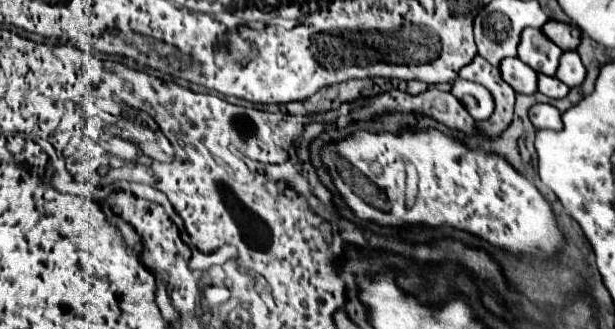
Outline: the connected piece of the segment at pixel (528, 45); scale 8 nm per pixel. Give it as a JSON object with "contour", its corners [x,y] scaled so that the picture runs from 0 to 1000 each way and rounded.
{"contour":[[[876,85],[850,91],[850,116],[844,128],[844,176],[870,219],[902,231],[912,158],[915,152],[899,134]]]}

